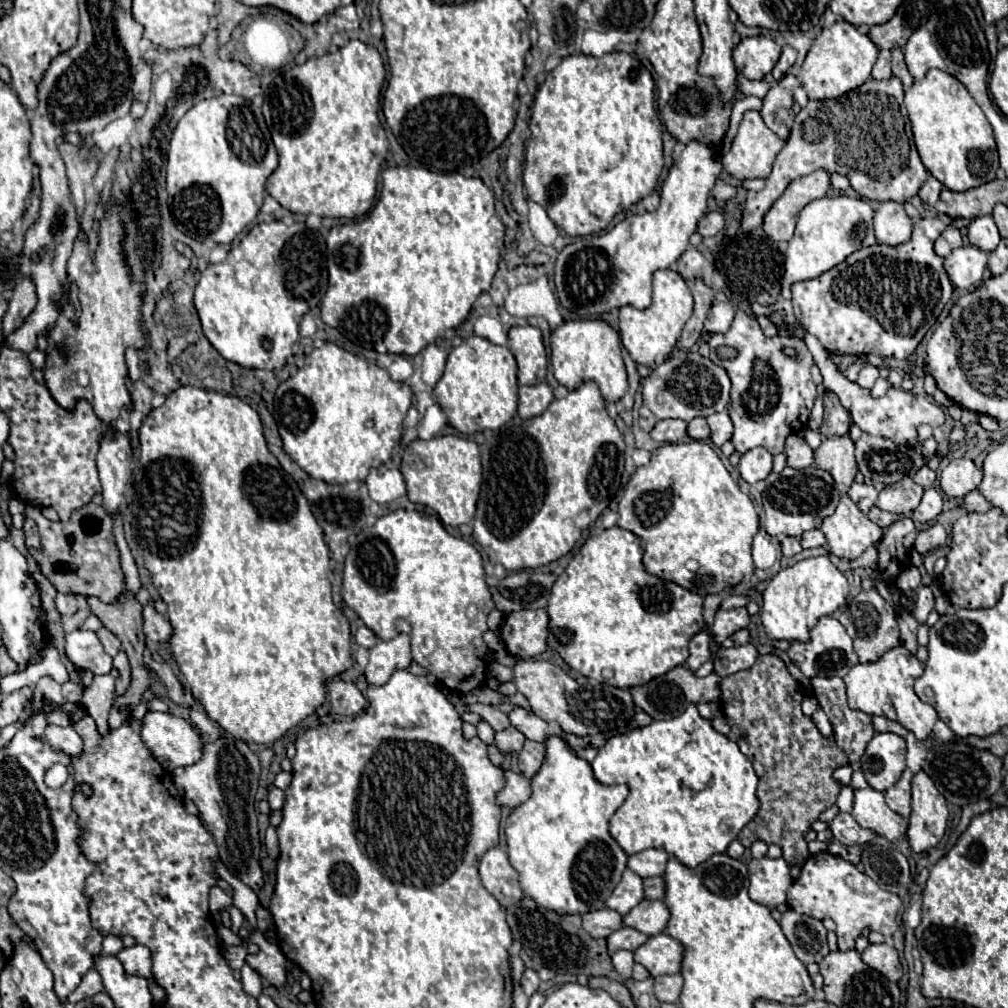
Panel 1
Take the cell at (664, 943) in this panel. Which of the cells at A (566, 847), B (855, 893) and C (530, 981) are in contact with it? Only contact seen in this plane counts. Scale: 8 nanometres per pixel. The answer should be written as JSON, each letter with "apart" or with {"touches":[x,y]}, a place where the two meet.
{"A":"apart","B":"apart","C":"apart"}

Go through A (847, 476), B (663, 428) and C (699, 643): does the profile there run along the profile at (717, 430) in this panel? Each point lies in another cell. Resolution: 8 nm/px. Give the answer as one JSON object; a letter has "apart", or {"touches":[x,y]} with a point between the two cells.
{"A":"apart","B":"apart","C":"apart"}

